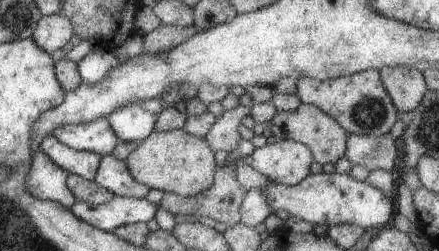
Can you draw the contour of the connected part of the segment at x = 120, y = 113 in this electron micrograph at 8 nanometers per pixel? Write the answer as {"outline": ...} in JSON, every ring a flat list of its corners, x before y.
{"outline":[[155,97,117,107,106,117,119,141,138,143,154,130,164,107,162,100]]}

